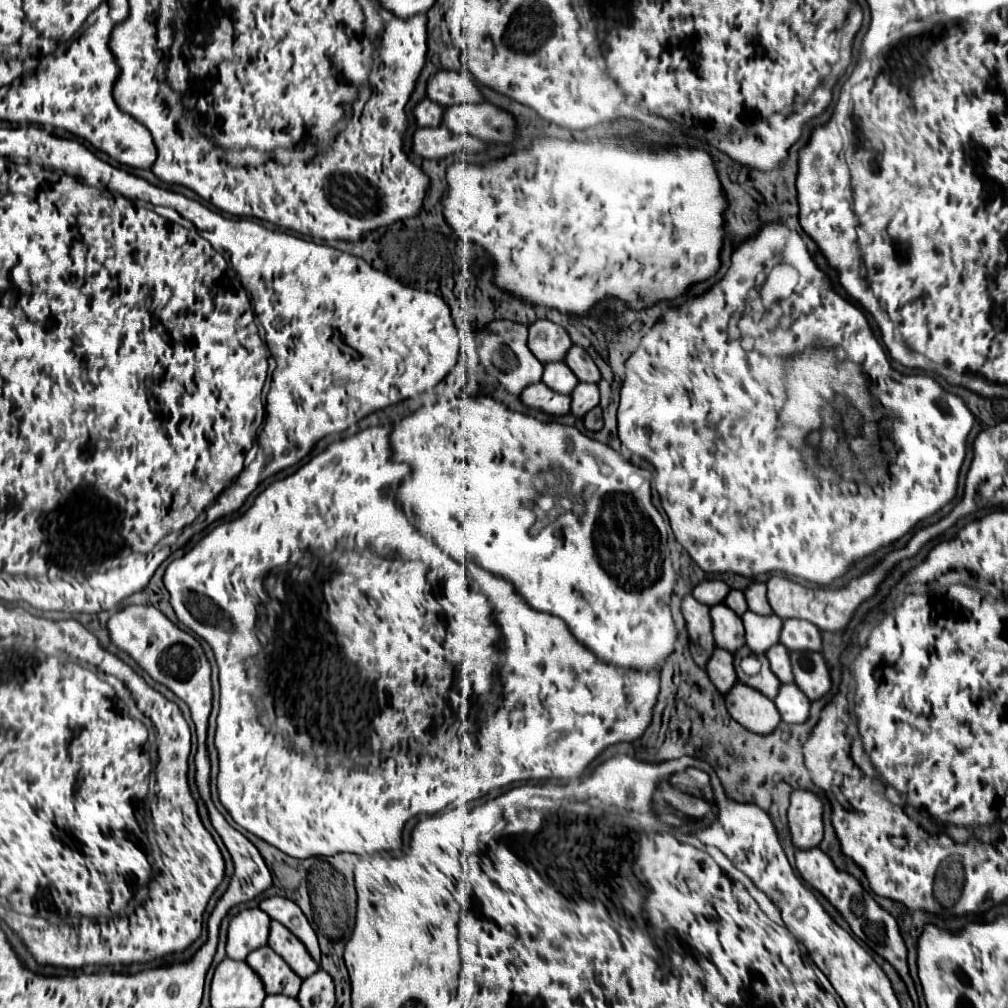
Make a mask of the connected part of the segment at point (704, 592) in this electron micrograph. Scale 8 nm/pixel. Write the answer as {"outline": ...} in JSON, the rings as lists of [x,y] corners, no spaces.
{"outline":[[[709,579],[709,581],[701,581],[701,583],[693,589],[693,597],[695,597],[699,603],[703,603],[703,605],[713,607],[713,605],[723,603],[723,599],[727,597],[727,591],[729,591],[729,587],[727,587],[723,581],[713,581],[713,579]]]}

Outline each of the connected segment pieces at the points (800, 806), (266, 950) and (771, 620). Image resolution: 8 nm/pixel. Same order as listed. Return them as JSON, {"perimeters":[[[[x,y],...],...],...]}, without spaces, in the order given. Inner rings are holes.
{"perimeters":[[[[795,791],[789,805],[789,831],[795,849],[807,851],[821,843],[823,839],[823,805],[819,797],[811,791]]],[[[265,945],[251,951],[245,963],[259,975],[267,995],[279,993],[279,995],[295,997],[299,993],[301,979],[287,967],[287,963],[283,963],[283,959],[279,959],[279,955],[271,951],[271,947]]],[[[745,611],[741,619],[745,625],[747,645],[751,647],[753,653],[763,655],[771,645],[779,643],[779,625],[781,625],[779,615],[775,613],[759,615],[753,611]]]]}

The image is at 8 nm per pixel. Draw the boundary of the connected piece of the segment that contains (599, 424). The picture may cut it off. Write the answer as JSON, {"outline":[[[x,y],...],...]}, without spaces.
{"outline":[[[593,407],[585,417],[583,417],[583,425],[587,431],[599,431],[603,429],[603,417],[601,417],[601,409]]]}

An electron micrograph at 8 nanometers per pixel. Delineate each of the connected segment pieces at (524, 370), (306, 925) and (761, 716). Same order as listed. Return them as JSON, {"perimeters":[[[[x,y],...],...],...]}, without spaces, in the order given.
{"perimeters":[[[[493,321],[485,327],[485,331],[491,333],[491,339],[483,345],[479,351],[479,363],[487,369],[489,375],[493,375],[501,387],[505,387],[507,393],[519,395],[527,385],[539,383],[543,375],[543,365],[531,355],[527,347],[527,327],[511,321]]],[[[269,897],[259,903],[259,909],[265,911],[271,919],[285,925],[307,947],[311,959],[315,959],[315,963],[319,963],[321,951],[319,951],[319,943],[317,943],[317,933],[297,903],[293,903],[291,899],[285,899],[285,897]]],[[[735,683],[731,691],[725,695],[725,705],[729,715],[739,725],[759,735],[771,733],[781,721],[771,699],[759,695],[759,691],[753,691],[751,687],[741,683]]]]}

